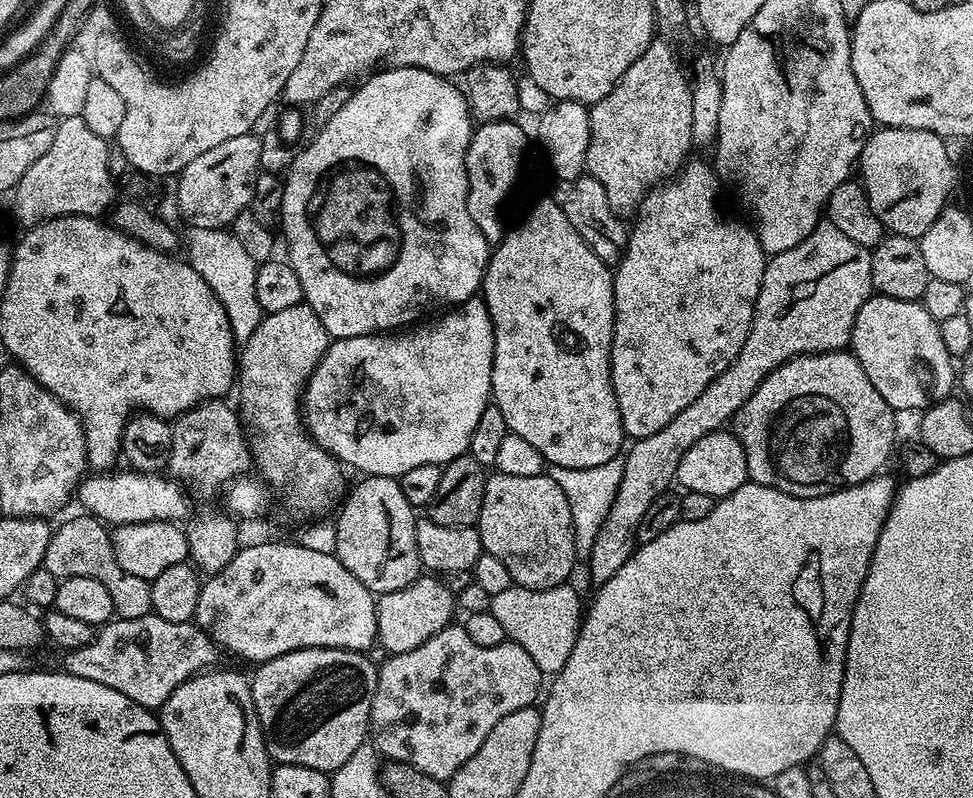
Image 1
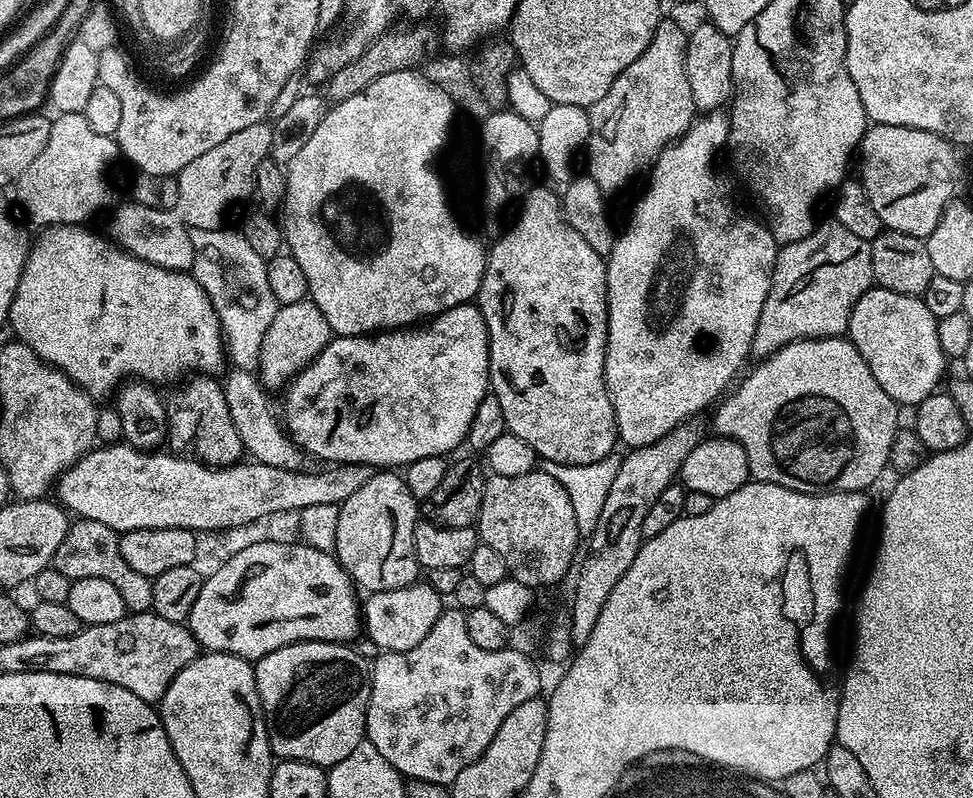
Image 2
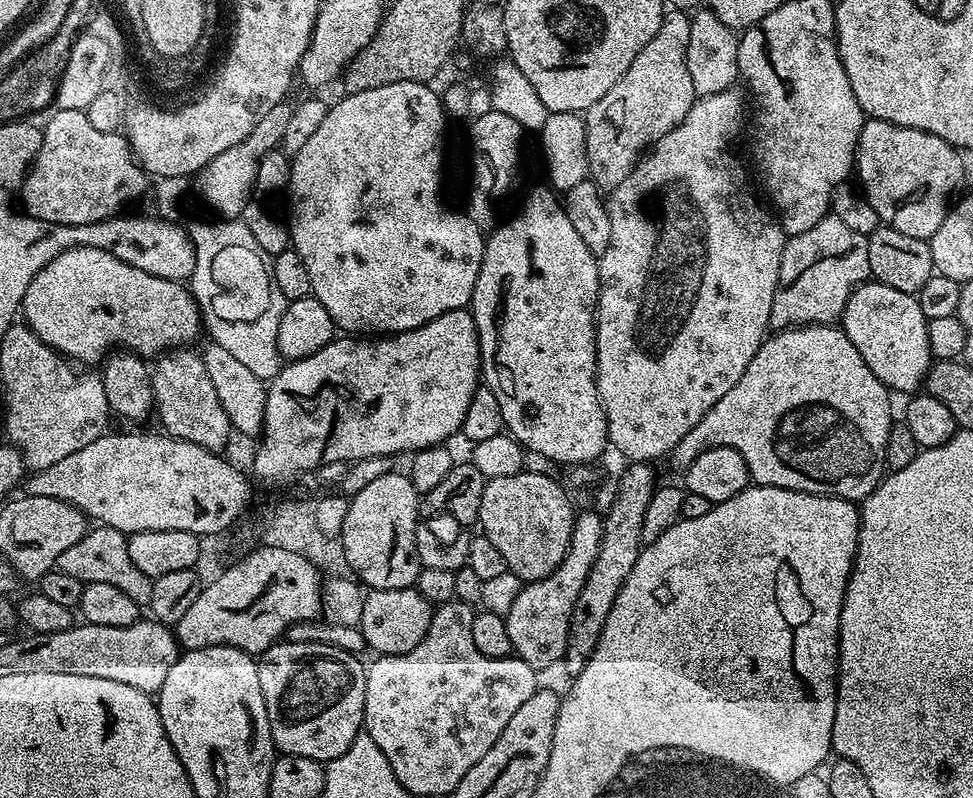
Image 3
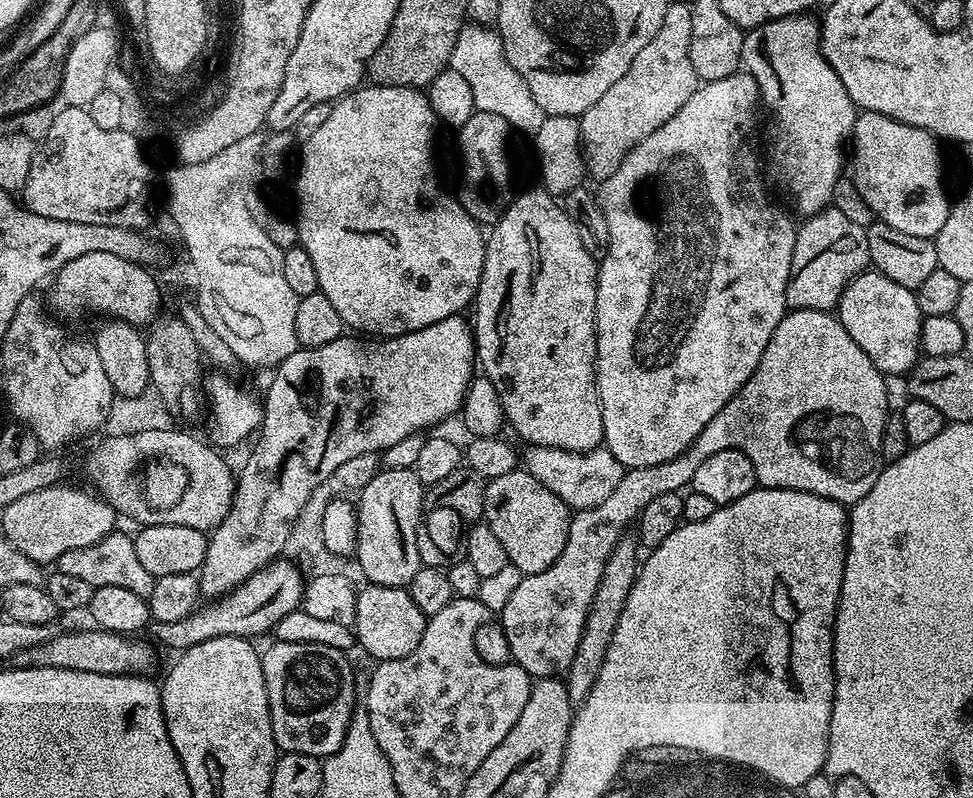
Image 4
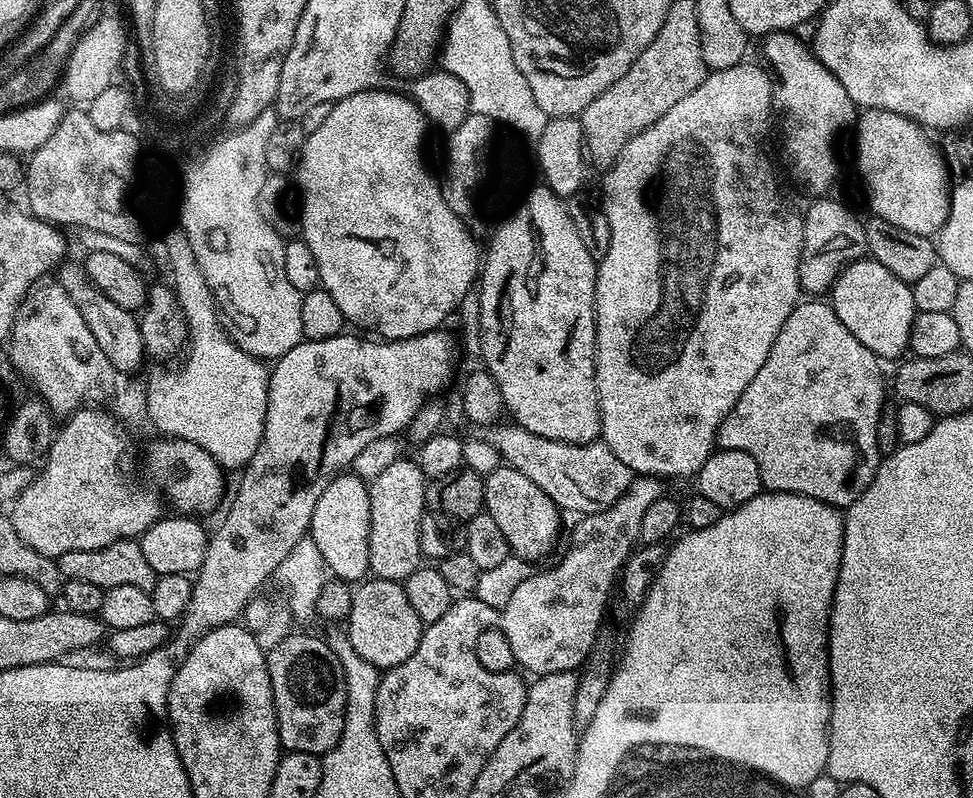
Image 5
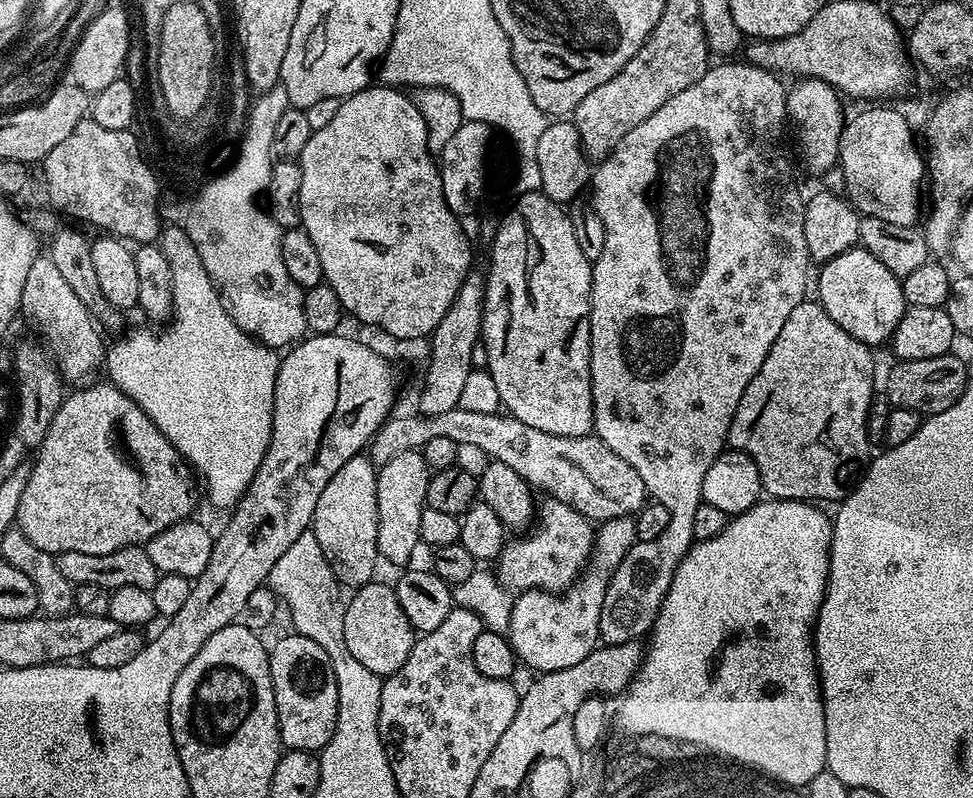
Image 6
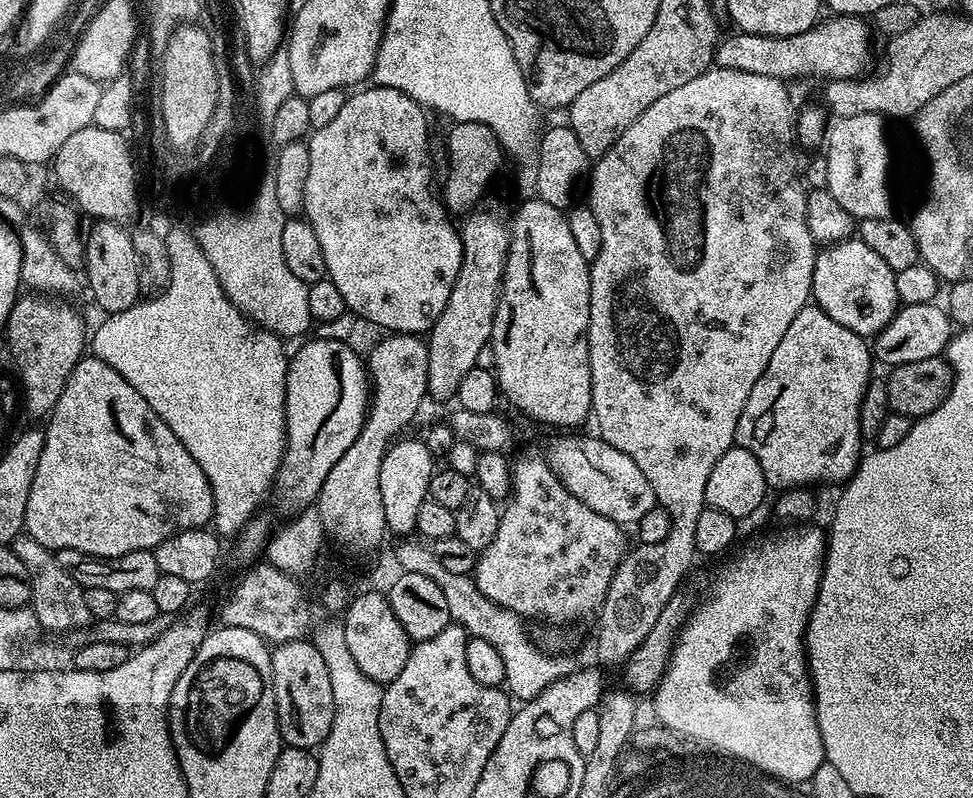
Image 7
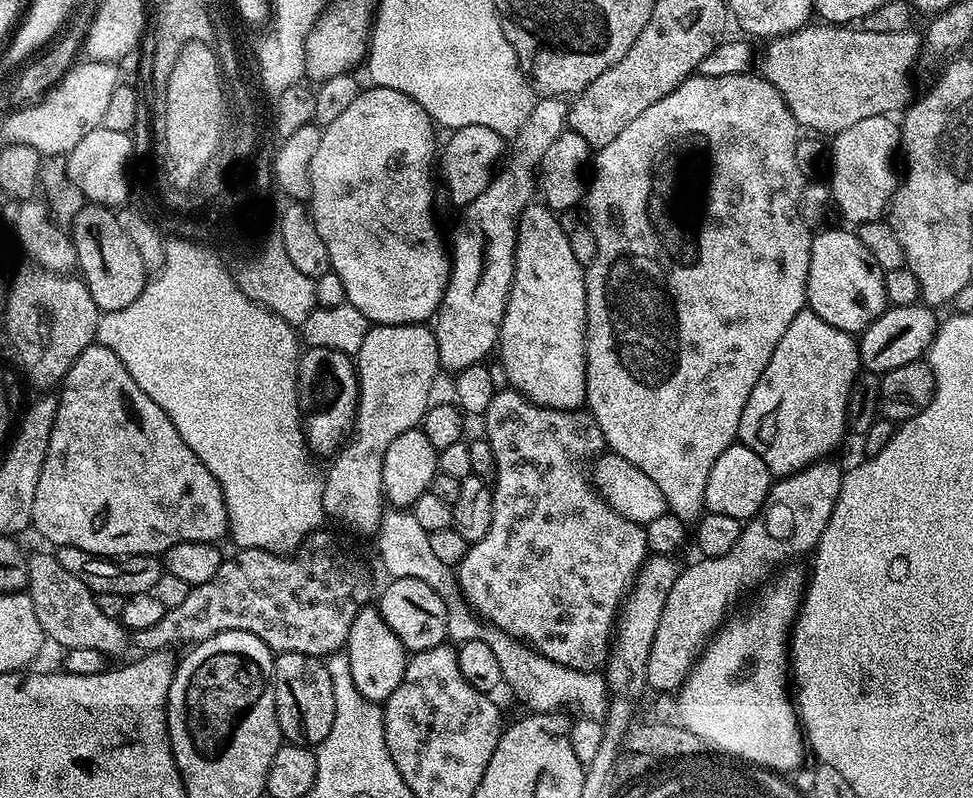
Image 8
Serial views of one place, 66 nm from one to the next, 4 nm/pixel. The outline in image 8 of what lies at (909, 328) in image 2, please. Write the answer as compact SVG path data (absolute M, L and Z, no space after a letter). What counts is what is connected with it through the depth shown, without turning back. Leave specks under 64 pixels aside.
M828 228L820 233L817 231L813 235L810 250L806 282L807 307L818 314L822 322L830 322L830 326L843 332L859 334L889 307L884 273L885 269L878 266L855 231L847 232L844 228Z

